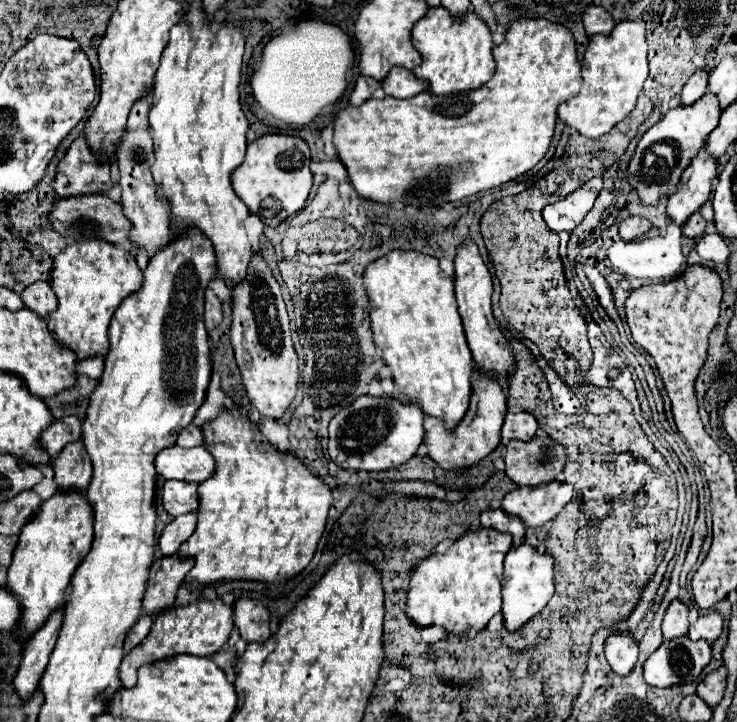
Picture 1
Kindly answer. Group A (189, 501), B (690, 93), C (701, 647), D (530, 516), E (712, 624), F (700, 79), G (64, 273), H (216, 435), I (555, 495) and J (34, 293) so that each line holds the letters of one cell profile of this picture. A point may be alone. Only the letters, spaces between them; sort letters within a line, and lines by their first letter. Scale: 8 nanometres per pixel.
A
B F
C
D I
E
G
H
J

